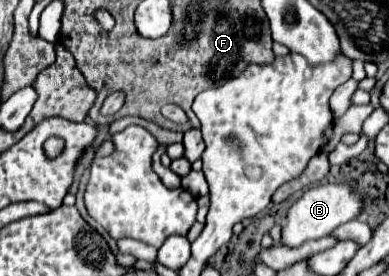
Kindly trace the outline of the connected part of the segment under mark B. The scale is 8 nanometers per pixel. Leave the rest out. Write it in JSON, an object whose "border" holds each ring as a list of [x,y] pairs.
{"border":[[[324,184],[324,186],[314,186],[302,194],[300,200],[296,200],[286,216],[286,226],[282,228],[280,244],[282,246],[302,246],[308,240],[322,238],[326,234],[332,234],[340,224],[354,220],[362,210],[362,200],[356,192],[352,192],[346,184]]]}

